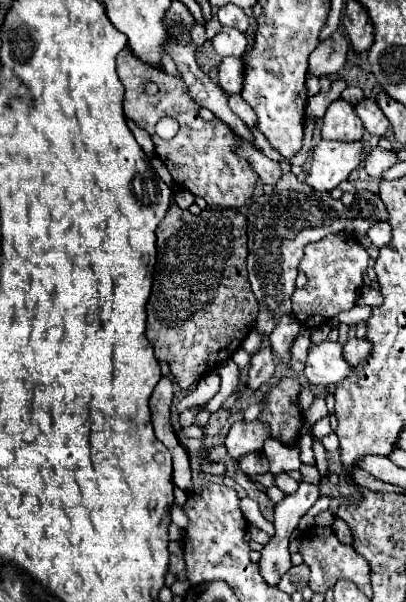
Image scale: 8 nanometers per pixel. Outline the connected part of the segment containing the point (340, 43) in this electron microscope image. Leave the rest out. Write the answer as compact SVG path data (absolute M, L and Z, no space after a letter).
M337 29L325 43L319 43L319 47L309 57L309 71L317 77L321 75L333 75L337 73L349 51L349 41L343 35L343 29Z

